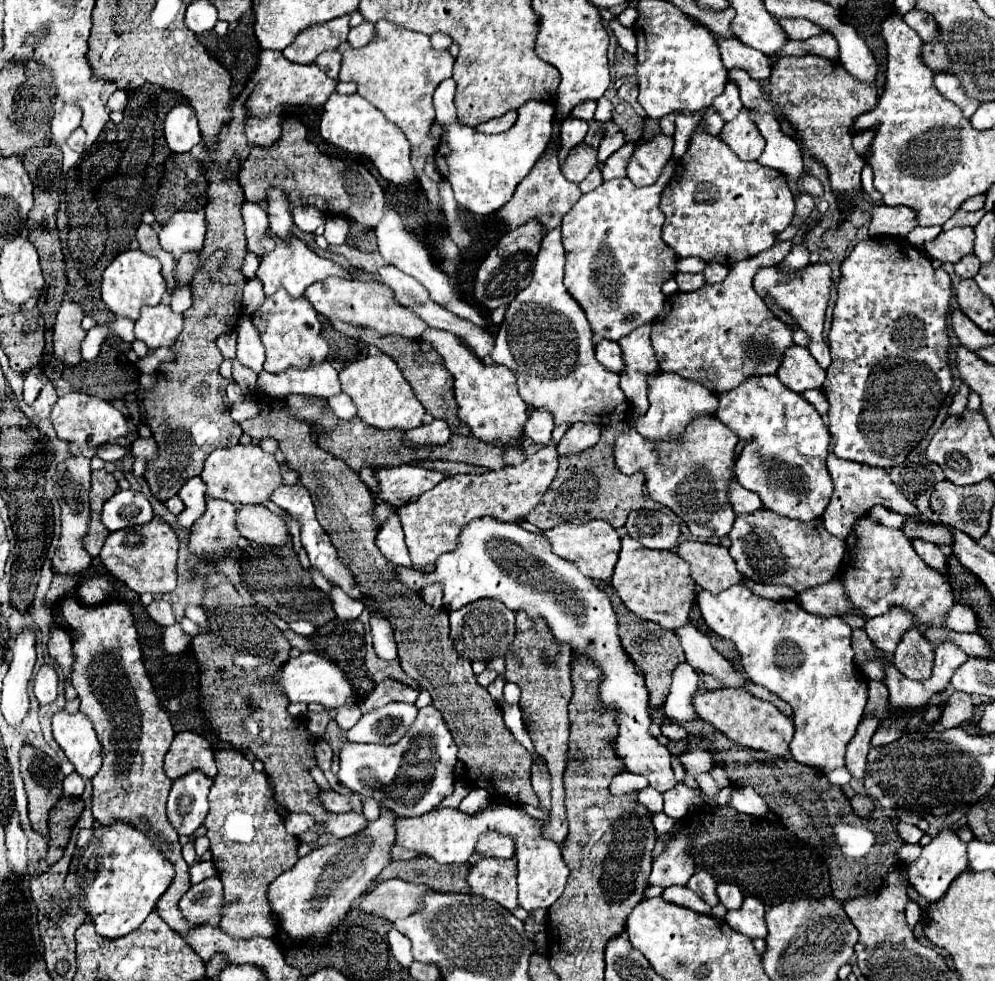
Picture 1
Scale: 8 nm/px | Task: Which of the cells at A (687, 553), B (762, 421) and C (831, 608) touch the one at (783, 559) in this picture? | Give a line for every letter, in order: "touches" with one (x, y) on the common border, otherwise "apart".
A: touches (735, 564)
B: touches (791, 517)
C: touches (819, 584)

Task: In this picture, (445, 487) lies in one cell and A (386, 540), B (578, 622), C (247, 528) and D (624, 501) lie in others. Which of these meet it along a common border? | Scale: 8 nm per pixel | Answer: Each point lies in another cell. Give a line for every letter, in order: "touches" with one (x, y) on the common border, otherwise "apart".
A: touches (404, 539)
B: touches (467, 524)
C: apart
D: touches (546, 489)

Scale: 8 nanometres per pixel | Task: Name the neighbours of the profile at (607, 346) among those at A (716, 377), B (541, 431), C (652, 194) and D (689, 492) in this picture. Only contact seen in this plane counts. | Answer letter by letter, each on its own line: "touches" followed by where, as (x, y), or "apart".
A: apart
B: apart
C: touches (610, 339)
D: apart

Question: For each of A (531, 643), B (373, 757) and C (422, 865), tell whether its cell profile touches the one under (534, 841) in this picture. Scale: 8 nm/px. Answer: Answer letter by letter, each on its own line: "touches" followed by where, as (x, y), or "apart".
A: touches (547, 838)
B: touches (419, 814)
C: touches (441, 862)

